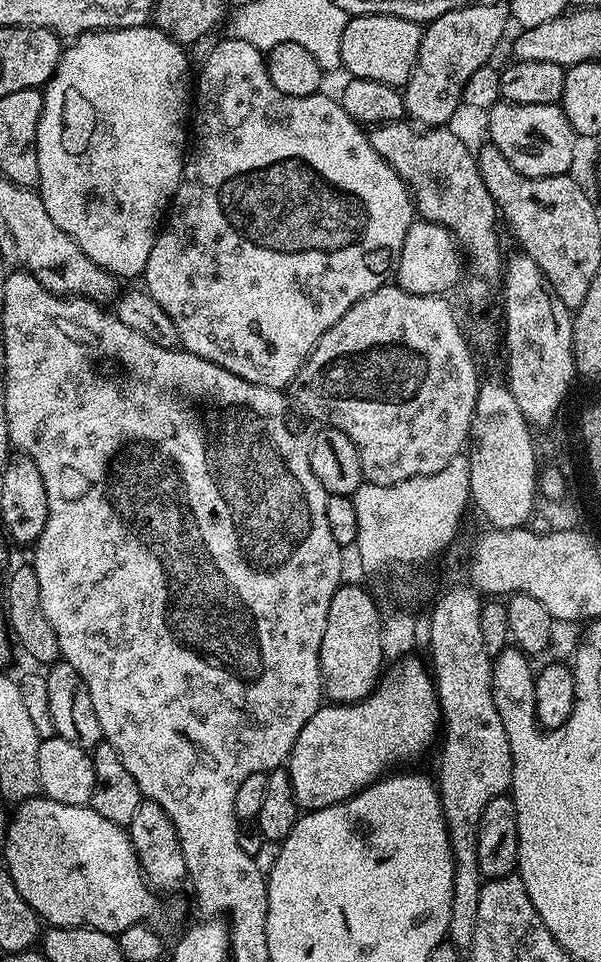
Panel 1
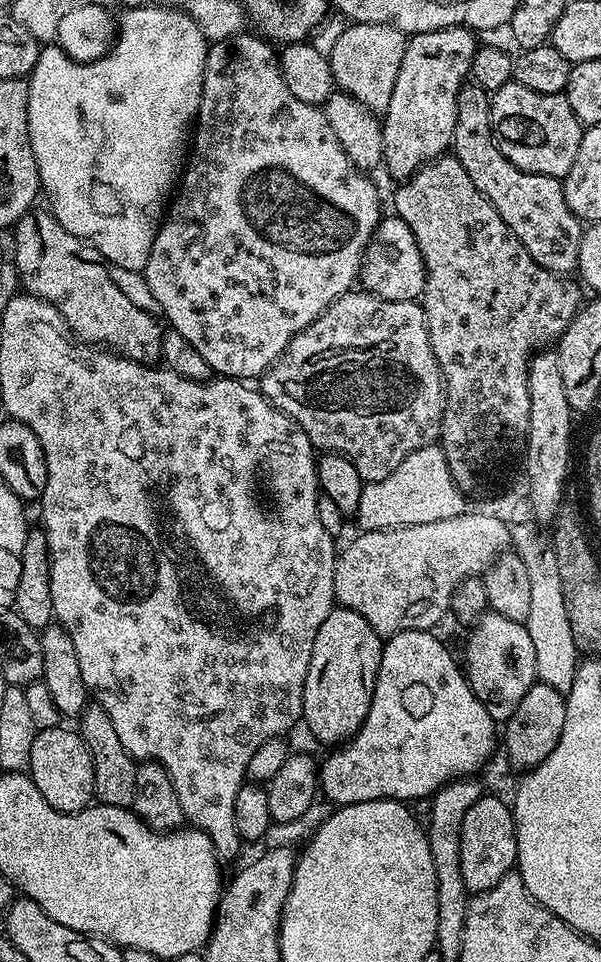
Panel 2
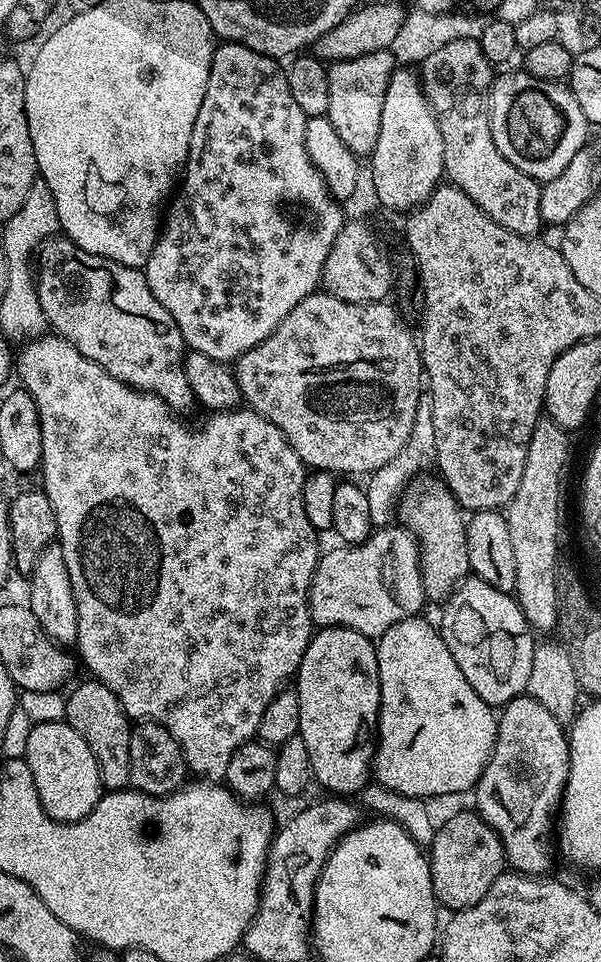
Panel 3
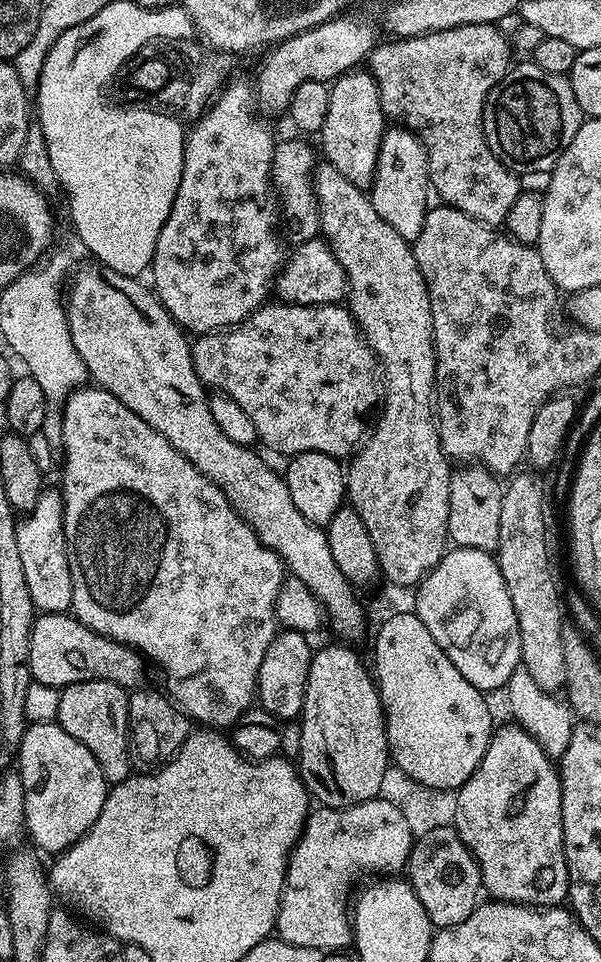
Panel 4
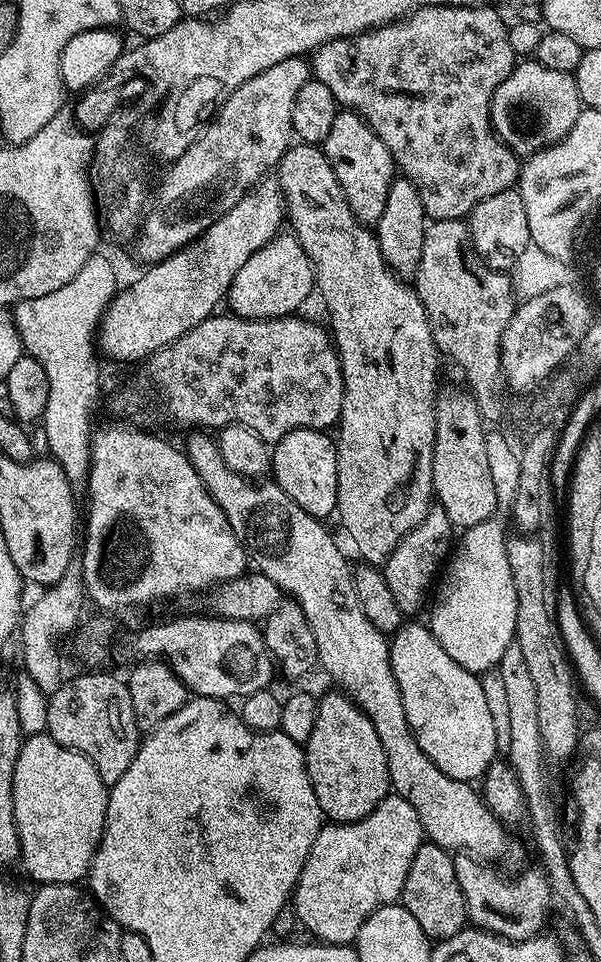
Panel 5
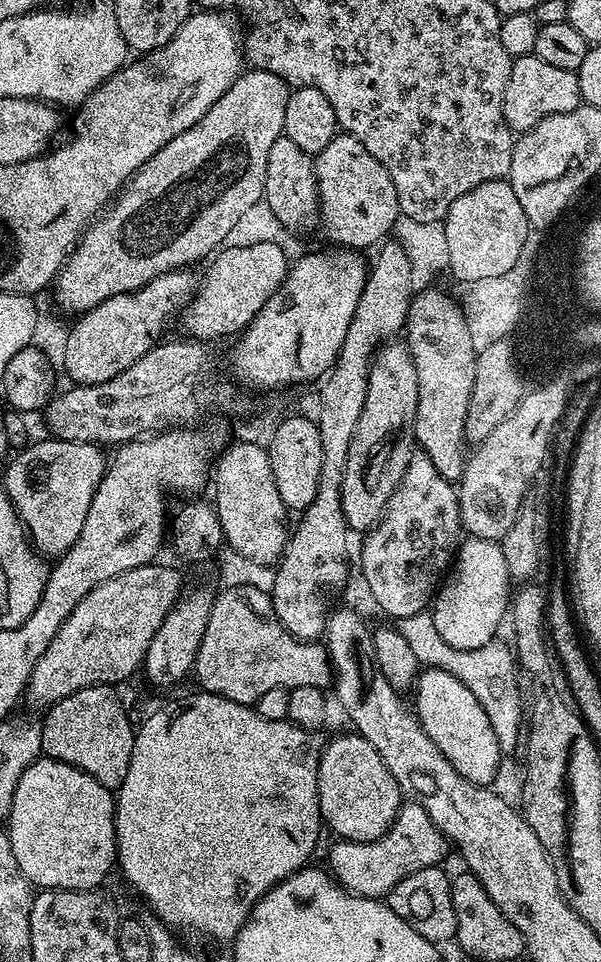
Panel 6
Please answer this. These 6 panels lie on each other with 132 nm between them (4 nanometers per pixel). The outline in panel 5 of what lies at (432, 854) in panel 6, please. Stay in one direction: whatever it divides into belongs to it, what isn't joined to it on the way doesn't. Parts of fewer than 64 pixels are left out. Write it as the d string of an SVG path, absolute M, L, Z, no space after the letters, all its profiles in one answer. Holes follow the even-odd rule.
M395 794L382 798L366 818L349 824L325 823L318 838L314 838L314 846L310 846L306 866L302 866L302 874L290 901L291 907L296 907L301 926L312 935L309 937L325 944L351 945L370 914L400 900L406 874L410 874L410 862L414 862L414 854L418 854L425 840L424 827L422 822L418 822L414 806Z

